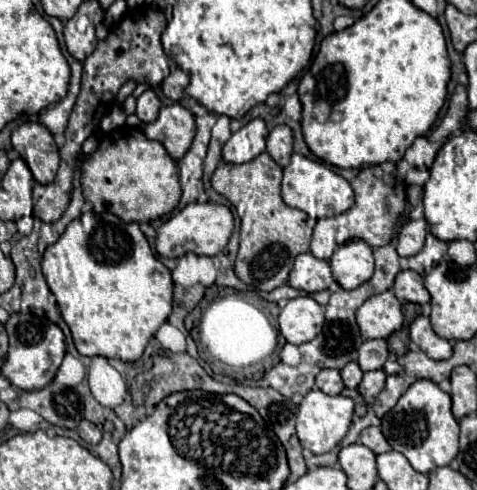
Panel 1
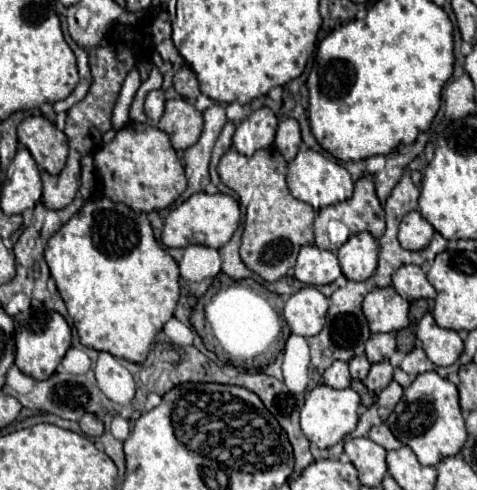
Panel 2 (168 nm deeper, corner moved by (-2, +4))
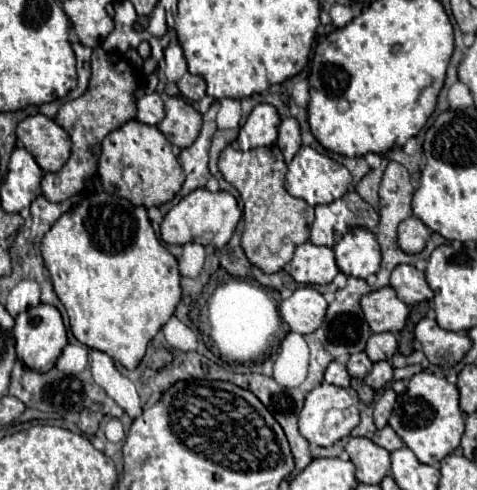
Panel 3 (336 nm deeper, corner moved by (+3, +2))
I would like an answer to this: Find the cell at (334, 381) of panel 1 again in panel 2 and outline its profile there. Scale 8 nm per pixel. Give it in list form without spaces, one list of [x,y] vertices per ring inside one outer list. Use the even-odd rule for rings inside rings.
[[[336,360],[326,372],[324,372],[324,384],[332,386],[332,388],[348,388],[352,378],[350,378],[350,370],[348,370],[348,362]]]

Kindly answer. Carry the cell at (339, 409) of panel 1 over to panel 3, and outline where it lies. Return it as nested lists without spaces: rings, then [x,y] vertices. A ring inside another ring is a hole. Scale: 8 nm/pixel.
[[[321,382],[313,388],[307,398],[305,406],[299,414],[299,432],[309,444],[317,446],[333,446],[337,440],[351,434],[351,430],[359,424],[359,398],[353,388],[339,388],[327,382]]]

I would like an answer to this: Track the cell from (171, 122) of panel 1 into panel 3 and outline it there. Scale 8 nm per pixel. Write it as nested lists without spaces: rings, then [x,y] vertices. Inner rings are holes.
[[[167,98],[165,100],[165,118],[157,124],[157,128],[165,134],[165,138],[179,146],[187,148],[195,142],[201,130],[201,114],[183,98]]]

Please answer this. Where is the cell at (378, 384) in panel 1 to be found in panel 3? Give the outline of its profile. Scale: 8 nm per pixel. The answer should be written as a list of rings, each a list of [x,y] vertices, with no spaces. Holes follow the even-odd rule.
[[[375,362],[371,372],[367,374],[365,382],[373,390],[381,390],[381,388],[389,386],[393,382],[393,366],[389,362]]]

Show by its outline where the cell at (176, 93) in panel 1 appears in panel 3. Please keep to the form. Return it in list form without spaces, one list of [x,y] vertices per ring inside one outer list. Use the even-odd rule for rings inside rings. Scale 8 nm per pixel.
[[[189,72],[183,74],[183,78],[177,82],[181,94],[189,100],[189,102],[197,102],[205,96],[205,82],[199,76],[193,76]]]

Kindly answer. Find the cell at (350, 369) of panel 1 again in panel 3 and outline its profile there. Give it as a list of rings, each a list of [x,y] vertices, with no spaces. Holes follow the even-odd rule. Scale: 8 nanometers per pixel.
[[[365,352],[353,354],[353,356],[349,358],[349,362],[347,362],[349,374],[351,374],[353,378],[359,378],[359,380],[363,380],[363,378],[367,376],[367,372],[371,370],[371,366],[373,366],[373,362],[367,358]]]

